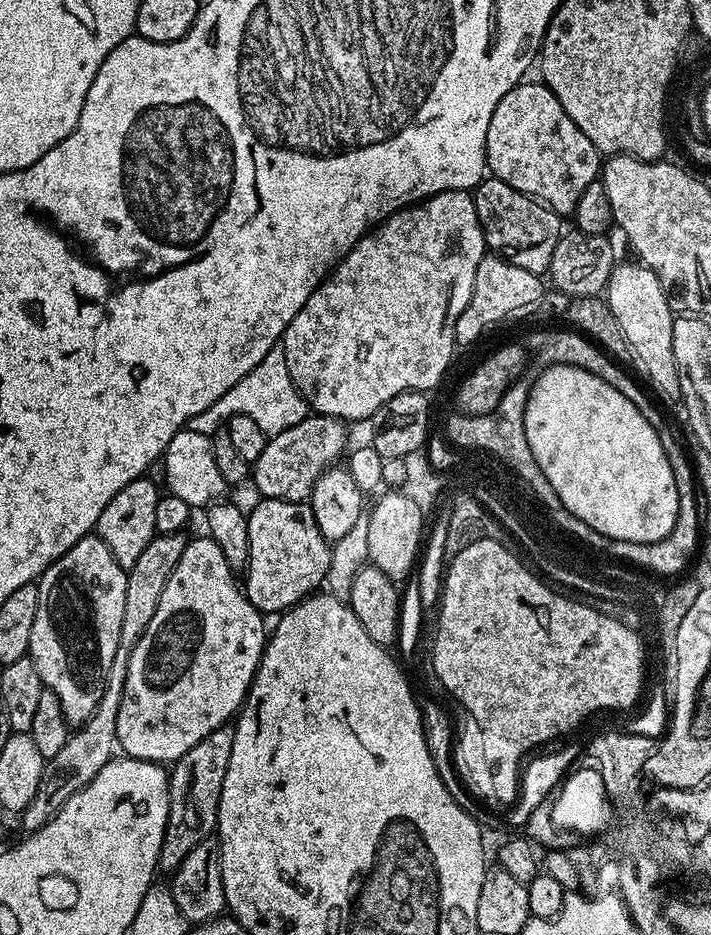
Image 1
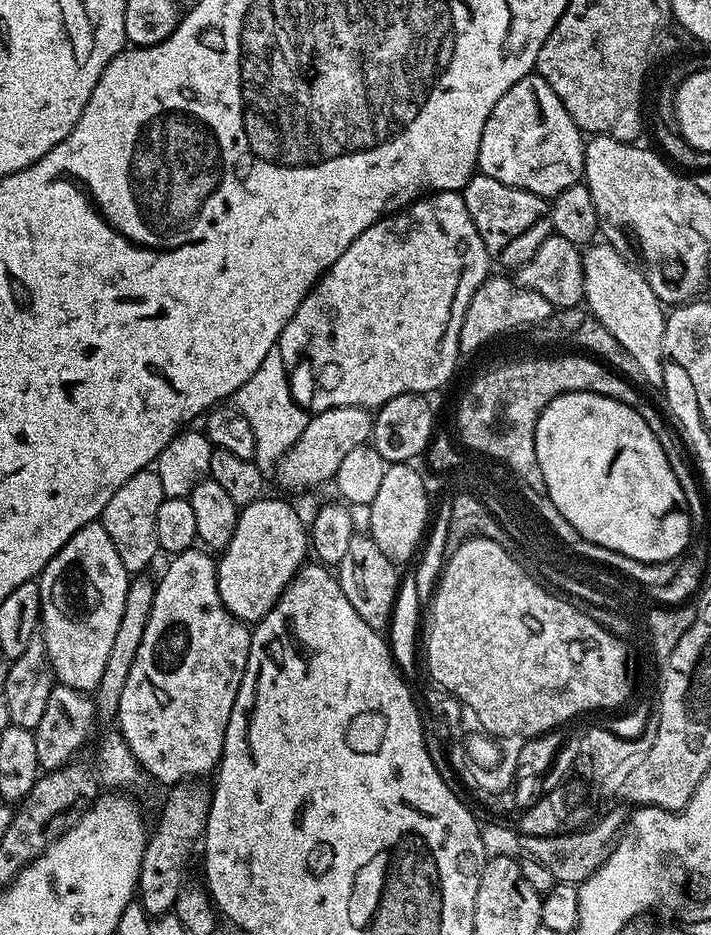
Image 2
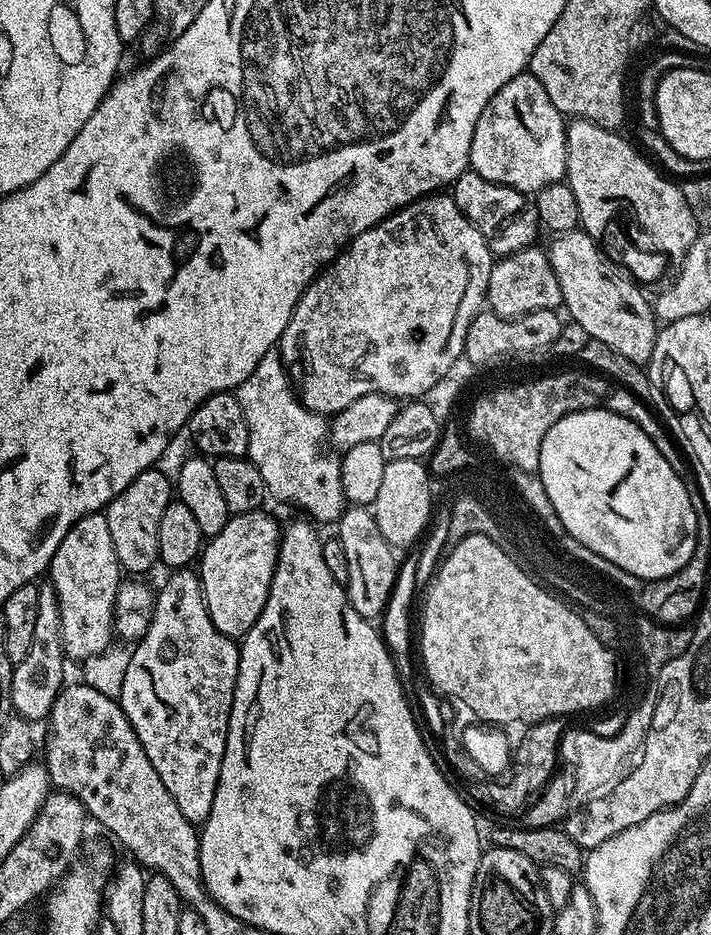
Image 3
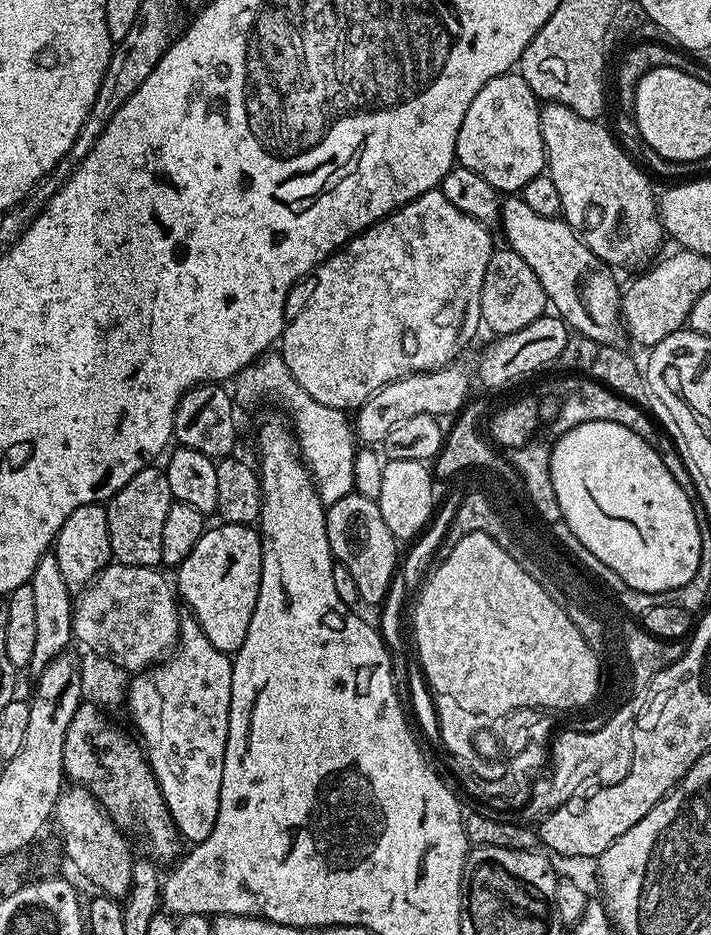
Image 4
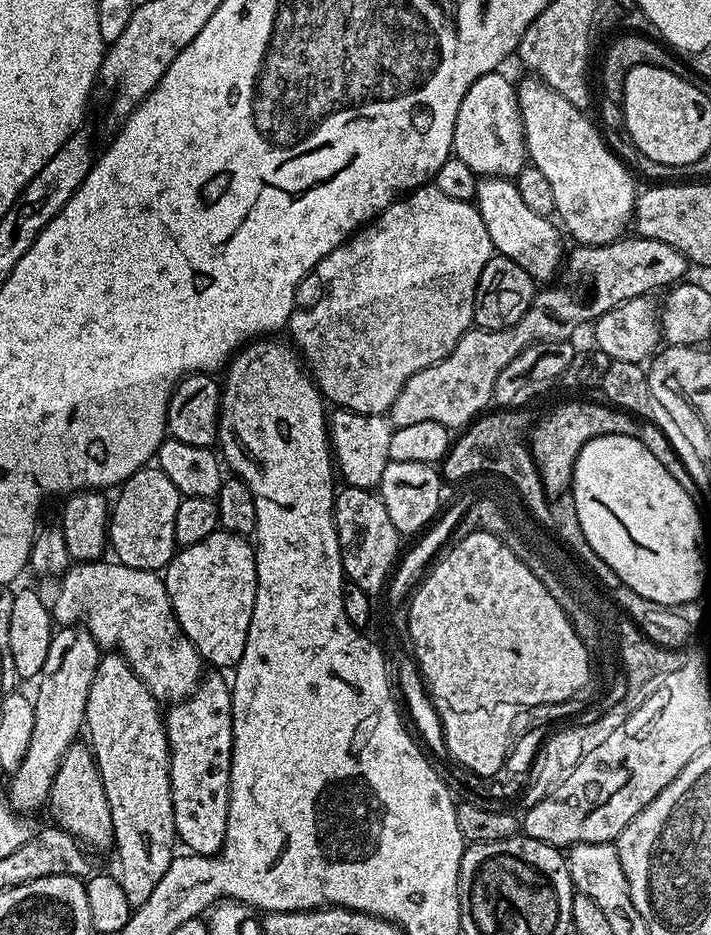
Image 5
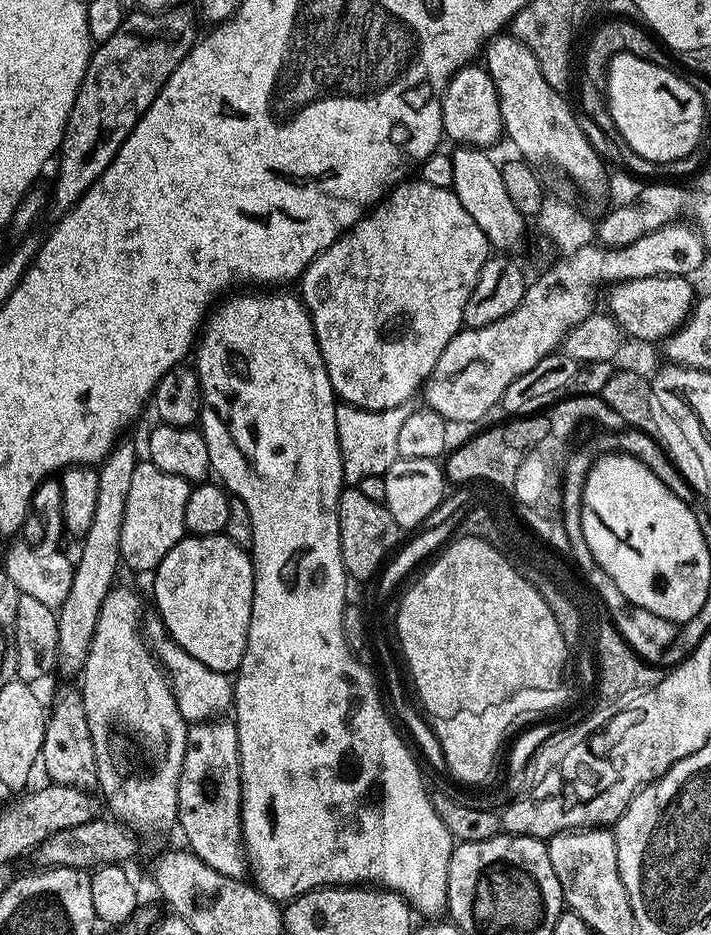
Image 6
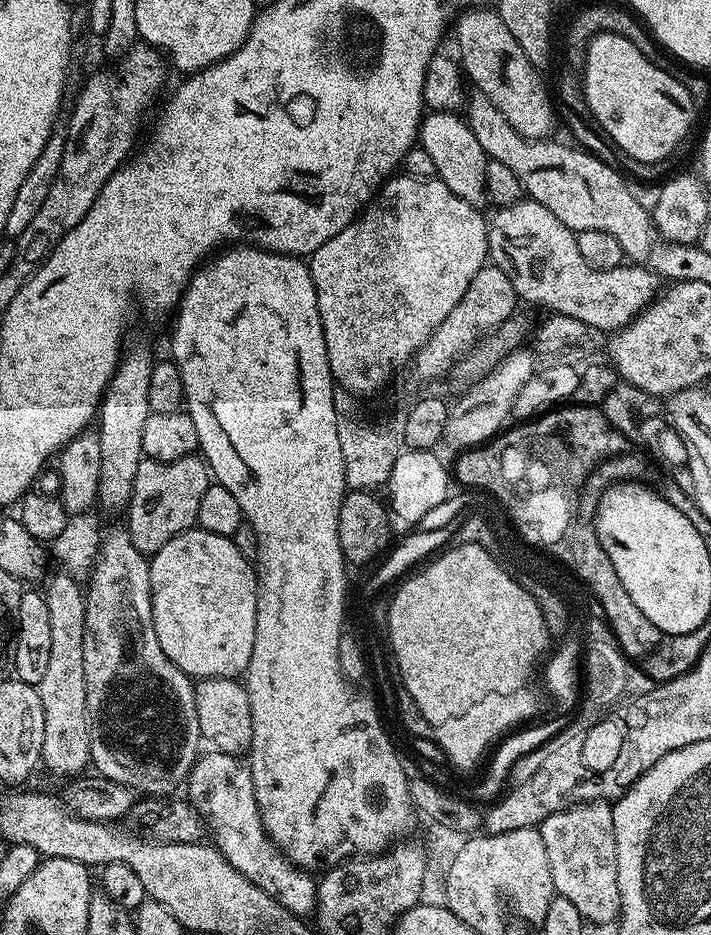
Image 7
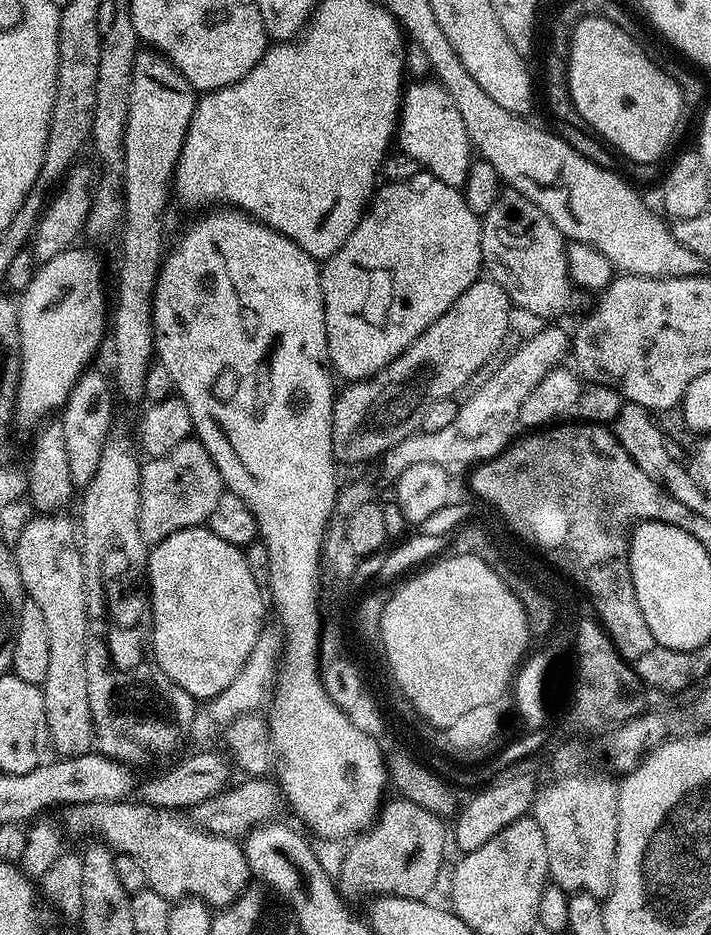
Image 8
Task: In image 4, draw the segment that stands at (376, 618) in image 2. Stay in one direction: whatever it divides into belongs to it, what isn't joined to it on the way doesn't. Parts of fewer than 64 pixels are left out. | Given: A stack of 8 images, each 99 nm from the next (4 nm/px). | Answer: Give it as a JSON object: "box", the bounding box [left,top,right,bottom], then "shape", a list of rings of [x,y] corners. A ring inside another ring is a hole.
{"box":[326,491,398,605],"shape":[[[352,491],[326,508],[326,534],[330,538],[332,555],[339,563],[350,570],[354,582],[358,585],[358,594],[366,605],[383,605],[389,592],[393,577],[398,572],[398,558],[396,562],[396,548],[398,542],[394,534],[390,534],[390,526],[382,519],[379,503],[364,497],[358,491]]]}

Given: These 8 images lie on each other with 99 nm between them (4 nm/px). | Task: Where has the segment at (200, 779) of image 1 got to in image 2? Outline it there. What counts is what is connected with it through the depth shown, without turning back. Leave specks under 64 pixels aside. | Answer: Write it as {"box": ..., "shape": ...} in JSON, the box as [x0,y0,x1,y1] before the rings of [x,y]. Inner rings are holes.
{"box":[138,782,212,917],"shape":[[[200,782],[177,784],[164,800],[164,810],[160,816],[160,825],[151,831],[148,845],[142,856],[142,866],[138,874],[138,902],[149,917],[169,915],[176,907],[178,894],[186,883],[184,867],[192,856],[192,847],[204,835],[204,827],[210,814],[212,793]]]}

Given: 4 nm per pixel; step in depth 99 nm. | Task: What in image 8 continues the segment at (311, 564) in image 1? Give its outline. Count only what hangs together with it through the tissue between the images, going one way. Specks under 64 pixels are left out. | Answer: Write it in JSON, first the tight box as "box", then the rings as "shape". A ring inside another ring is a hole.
{"box":[146,526,266,701],"shape":[[[206,526],[178,530],[178,534],[170,534],[170,538],[166,538],[149,551],[146,583],[150,589],[150,603],[152,605],[152,653],[158,666],[162,666],[162,670],[168,677],[174,682],[178,682],[178,686],[182,686],[182,690],[186,690],[186,694],[193,696],[196,701],[213,700],[226,686],[230,686],[230,682],[234,682],[234,678],[242,670],[246,658],[250,658],[250,650],[254,650],[254,642],[258,642],[261,632],[265,631],[266,628],[266,624],[264,624],[266,596],[262,591],[261,584],[256,582],[253,575],[250,574],[243,551],[234,547],[230,542],[222,542],[222,538],[218,538],[218,534],[214,534]]]}

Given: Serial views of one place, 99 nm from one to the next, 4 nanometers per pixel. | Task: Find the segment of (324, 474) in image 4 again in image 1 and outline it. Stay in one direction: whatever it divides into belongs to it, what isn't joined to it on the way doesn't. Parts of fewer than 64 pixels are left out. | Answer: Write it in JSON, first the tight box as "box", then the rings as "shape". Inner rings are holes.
{"box":[186,343,310,437],"shape":[[[281,343],[272,347],[265,358],[258,362],[258,366],[250,370],[250,373],[240,379],[238,383],[235,383],[226,394],[222,394],[222,398],[218,398],[218,402],[206,406],[206,410],[202,410],[202,414],[194,414],[194,418],[188,420],[186,427],[198,434],[212,437],[219,428],[225,427],[226,421],[230,417],[238,414],[245,414],[248,418],[253,419],[268,435],[281,433],[282,430],[304,421],[310,414],[308,401],[297,391],[296,385],[290,378],[285,350]]]}

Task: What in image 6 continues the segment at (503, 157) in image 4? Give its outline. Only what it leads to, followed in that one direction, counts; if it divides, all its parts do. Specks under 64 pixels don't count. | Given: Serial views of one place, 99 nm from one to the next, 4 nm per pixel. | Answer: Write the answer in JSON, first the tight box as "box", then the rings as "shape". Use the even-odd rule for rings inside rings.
{"box":[440,62,504,150],"shape":[[[469,62],[457,68],[444,87],[440,97],[440,109],[444,136],[457,140],[457,145],[488,150],[491,149],[491,144],[498,143],[504,136],[504,123],[500,113],[500,101],[496,99],[496,87],[492,85],[487,71],[479,63]]]}

